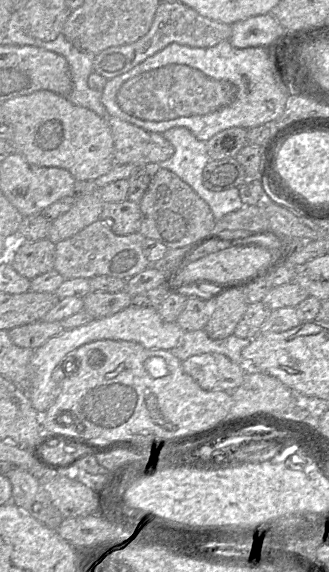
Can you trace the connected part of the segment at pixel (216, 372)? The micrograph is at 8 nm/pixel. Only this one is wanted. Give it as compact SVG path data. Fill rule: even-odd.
M204 353L182 362L185 373L204 390L231 392L239 387L246 374L246 365L239 365L218 353Z

